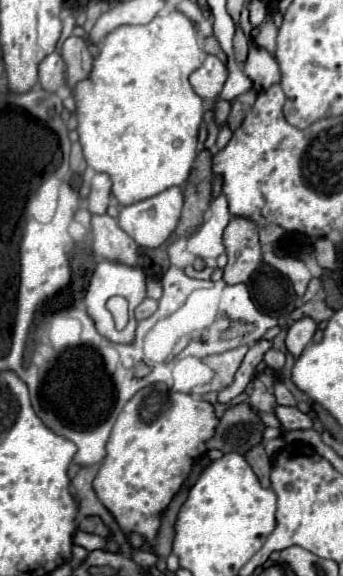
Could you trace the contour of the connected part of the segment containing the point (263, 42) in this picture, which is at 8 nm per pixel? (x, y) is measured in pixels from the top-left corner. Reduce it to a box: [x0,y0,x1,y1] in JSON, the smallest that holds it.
[257,16,277,56]

